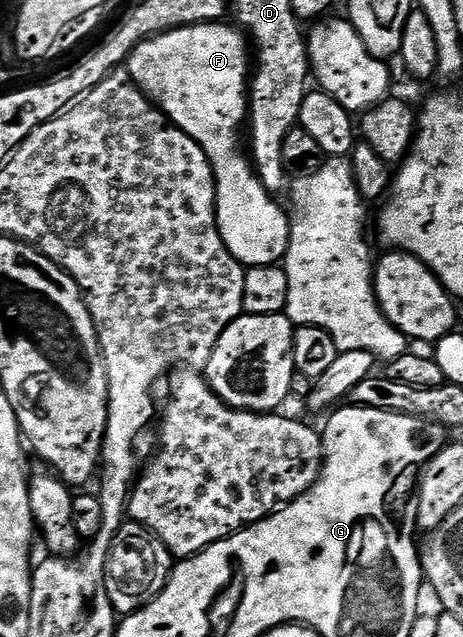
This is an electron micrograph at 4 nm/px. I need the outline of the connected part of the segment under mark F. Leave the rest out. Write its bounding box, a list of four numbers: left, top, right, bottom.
[128,22,292,268]

